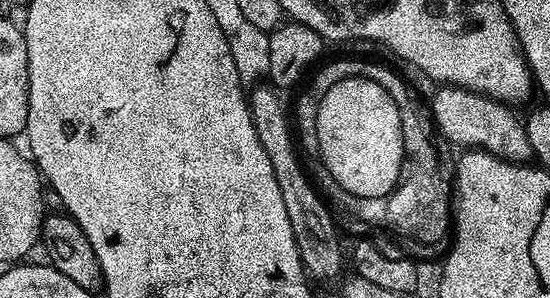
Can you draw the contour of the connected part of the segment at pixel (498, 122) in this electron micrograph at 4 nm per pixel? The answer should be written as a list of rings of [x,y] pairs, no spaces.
[[[440,85],[430,100],[430,110],[439,138],[457,143],[460,149],[479,149],[497,155],[511,163],[528,163],[533,158],[530,137],[526,137],[524,119],[516,116],[511,106],[499,103],[477,91],[465,87]]]

